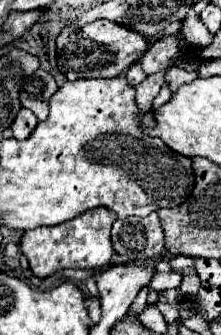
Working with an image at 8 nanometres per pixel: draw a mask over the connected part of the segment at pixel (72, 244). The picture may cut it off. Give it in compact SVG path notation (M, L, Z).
M94 208L88 210L80 216L76 216L70 222L58 224L58 226L50 226L50 228L34 228L24 232L22 236L22 252L28 258L30 270L34 272L34 276L38 278L46 278L52 276L58 270L64 268L82 268L82 270L102 270L110 264L114 248L110 242L110 230L112 230L112 222L116 220L116 214L108 208Z

